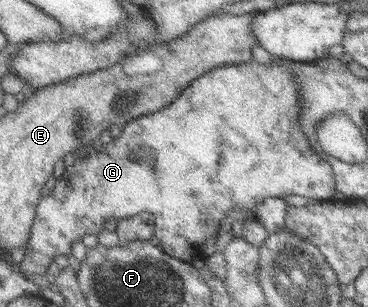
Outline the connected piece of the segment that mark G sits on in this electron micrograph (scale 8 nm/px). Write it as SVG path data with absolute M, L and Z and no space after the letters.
M254 61L244 62L238 65L223 65L212 68L210 72L203 73L200 77L191 81L190 84L180 93L180 99L176 97L169 105L156 111L155 113L144 114L133 121L122 126L120 135L114 138L111 143L102 145L100 152L77 158L70 167L65 167L62 175L55 180L48 195L42 197L36 206L32 228L29 232L28 244L24 246L23 259L19 263L19 271L32 277L36 275L46 275L46 269L56 255L61 257L70 255L70 245L76 240L81 240L84 235L96 236L103 230L104 219L115 219L119 221L127 217L132 217L140 212L150 213L153 217L152 241L159 243L158 249L166 255L183 262L191 261L192 257L198 256L199 249L204 240L217 235L219 224L235 207L246 211L246 219L254 220L250 214L256 204L262 202L267 197L282 198L286 195L297 195L312 201L331 201L334 194L334 178L330 165L325 159L320 158L311 148L305 135L302 134L299 125L299 102L296 80L292 80L292 74L288 68L276 62L272 64L260 64Z

